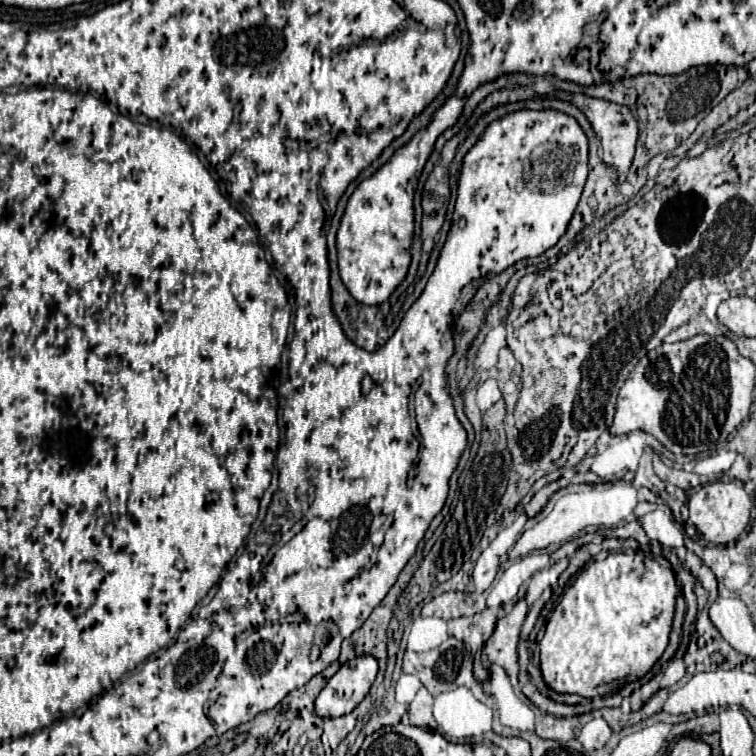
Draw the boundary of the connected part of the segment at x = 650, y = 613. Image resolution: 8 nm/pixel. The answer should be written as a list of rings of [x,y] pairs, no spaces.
[[[609,554],[605,560],[589,562],[565,590],[539,642],[541,674],[547,686],[555,692],[595,698],[643,678],[667,648],[675,596],[677,582],[673,570],[643,554]]]

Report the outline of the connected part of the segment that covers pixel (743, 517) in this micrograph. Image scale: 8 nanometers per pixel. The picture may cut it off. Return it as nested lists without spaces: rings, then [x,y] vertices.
[[[715,482],[695,490],[695,494],[687,502],[687,508],[689,508],[689,522],[695,524],[695,528],[699,530],[699,534],[703,534],[707,542],[715,546],[719,544],[729,546],[735,544],[735,540],[745,532],[751,518],[753,500],[739,482]]]

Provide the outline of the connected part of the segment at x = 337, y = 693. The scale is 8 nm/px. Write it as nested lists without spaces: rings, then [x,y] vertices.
[[[355,656],[345,662],[315,700],[315,712],[319,716],[349,714],[367,696],[377,670],[379,666],[373,656]]]

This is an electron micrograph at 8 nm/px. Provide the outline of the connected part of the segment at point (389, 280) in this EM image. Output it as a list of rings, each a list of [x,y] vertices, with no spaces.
[[[449,98],[433,114],[429,128],[421,130],[407,146],[397,150],[393,158],[383,168],[379,168],[377,174],[363,180],[349,198],[337,232],[337,252],[341,280],[357,302],[379,306],[387,302],[395,288],[405,280],[411,264],[411,246],[415,234],[415,176],[419,176],[425,168],[435,140],[459,120],[465,108],[463,104],[465,102],[453,102],[453,98]]]

